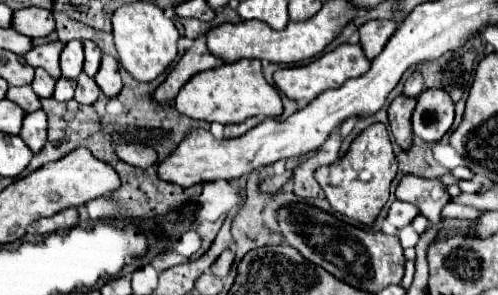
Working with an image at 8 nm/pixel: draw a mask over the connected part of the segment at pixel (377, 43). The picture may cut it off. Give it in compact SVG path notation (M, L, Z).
M368 20L358 28L360 34L360 46L368 60L378 56L388 42L388 38L394 34L396 22L394 20Z

